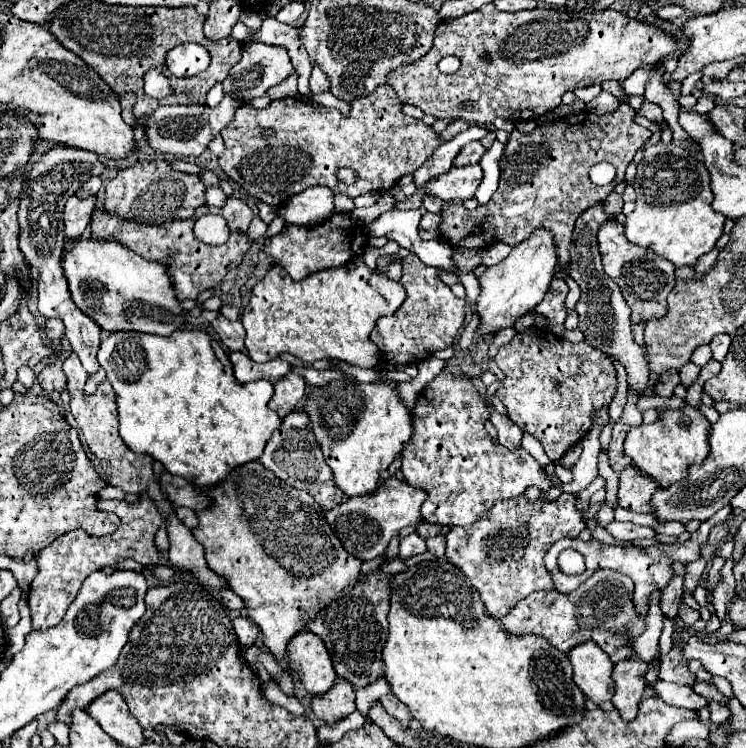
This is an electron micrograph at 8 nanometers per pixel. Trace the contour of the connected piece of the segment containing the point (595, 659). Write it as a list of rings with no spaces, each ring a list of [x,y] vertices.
[[[582,643],[568,653],[574,667],[574,683],[594,703],[610,701],[614,695],[610,657],[596,643]]]

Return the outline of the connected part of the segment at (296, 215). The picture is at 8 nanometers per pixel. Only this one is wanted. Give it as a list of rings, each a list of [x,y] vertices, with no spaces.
[[[310,187],[302,193],[290,197],[286,203],[278,207],[278,215],[288,225],[302,225],[302,227],[314,227],[324,223],[334,213],[332,203],[334,193],[328,187]]]

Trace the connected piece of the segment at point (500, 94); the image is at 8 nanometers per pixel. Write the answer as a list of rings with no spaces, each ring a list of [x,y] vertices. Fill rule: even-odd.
[[[484,5],[476,11],[470,11],[456,19],[444,19],[438,25],[432,49],[412,63],[410,67],[400,67],[390,73],[388,85],[398,93],[402,103],[420,107],[424,113],[430,113],[438,119],[464,119],[468,123],[486,125],[494,117],[504,117],[512,123],[540,117],[550,109],[560,105],[560,99],[566,91],[578,87],[600,85],[606,79],[624,81],[638,67],[658,63],[678,49],[678,39],[664,29],[626,17],[622,11],[604,9],[604,11],[570,11],[570,9],[546,9],[536,7],[530,11],[504,13],[492,5]],[[446,55],[458,55],[462,67],[454,75],[442,75],[438,71],[438,61]],[[480,55],[492,55],[492,63],[484,65]],[[464,101],[470,101],[472,107],[460,109]]]

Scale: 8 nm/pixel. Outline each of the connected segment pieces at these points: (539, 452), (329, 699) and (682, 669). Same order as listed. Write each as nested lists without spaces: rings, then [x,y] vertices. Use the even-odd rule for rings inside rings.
[[[524,431],[524,437],[522,437],[522,447],[524,449],[528,449],[544,467],[550,463],[550,459],[548,459],[548,455],[544,453],[544,449],[542,449],[542,443],[536,439],[536,437],[532,437],[528,431]]]
[[[338,677],[338,681],[324,695],[316,695],[310,699],[310,709],[318,719],[332,725],[338,719],[356,711],[354,699],[354,687],[346,683],[346,679]]]
[[[672,649],[668,655],[662,657],[660,679],[680,683],[680,685],[688,685],[688,687],[694,685],[694,677],[688,671],[688,661],[682,659],[682,653],[678,653],[678,649]]]

